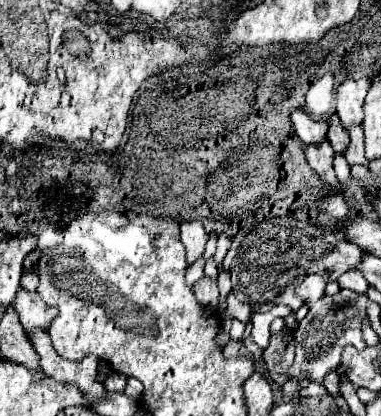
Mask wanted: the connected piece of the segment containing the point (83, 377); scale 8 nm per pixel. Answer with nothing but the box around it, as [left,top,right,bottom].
[28,333,106,399]

